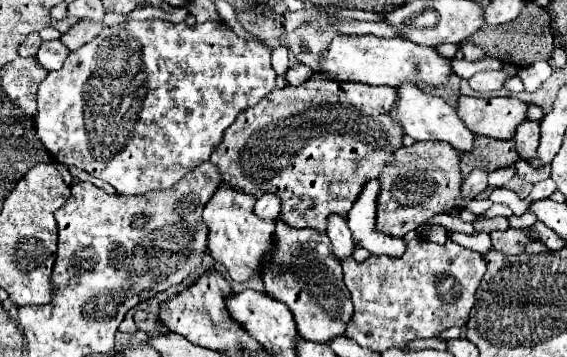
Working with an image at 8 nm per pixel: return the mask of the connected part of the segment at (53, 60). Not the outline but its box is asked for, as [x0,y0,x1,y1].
[37,40,69,70]

